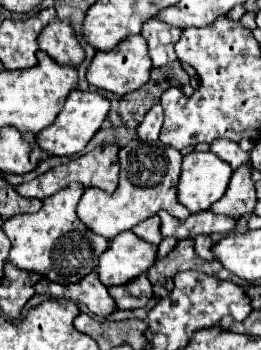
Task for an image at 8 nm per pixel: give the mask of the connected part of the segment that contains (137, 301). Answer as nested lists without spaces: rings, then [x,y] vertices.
[[[141,274],[137,280],[133,280],[133,282],[125,284],[125,286],[111,286],[109,294],[115,300],[117,308],[133,310],[133,308],[143,308],[151,300],[153,286],[147,280],[147,276]]]

